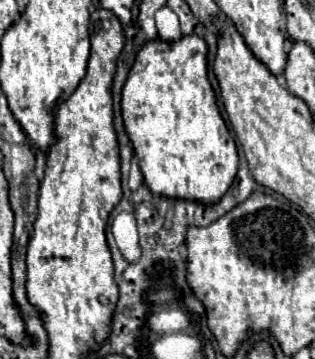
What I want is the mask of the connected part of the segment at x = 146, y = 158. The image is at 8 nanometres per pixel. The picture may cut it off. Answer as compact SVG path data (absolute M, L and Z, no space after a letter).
M184 35L178 41L154 39L140 49L122 91L122 117L134 153L140 159L144 181L152 193L216 203L232 185L238 171L236 143L216 105L208 79L208 45L200 35Z

